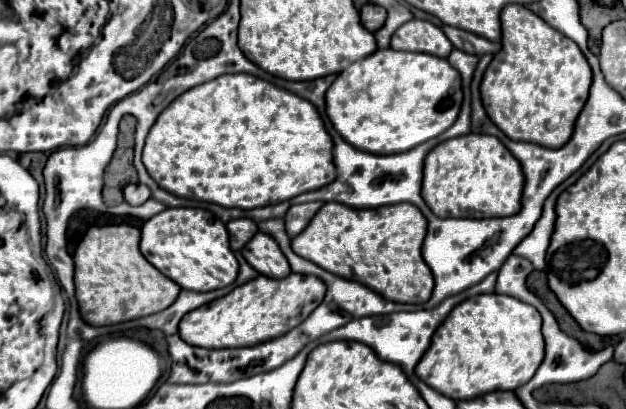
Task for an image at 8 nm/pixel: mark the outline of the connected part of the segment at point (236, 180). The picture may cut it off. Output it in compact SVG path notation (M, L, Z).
M225 74L173 100L149 130L143 148L143 164L149 176L161 188L173 192L173 196L243 210L291 200L297 194L329 184L337 176L333 142L317 108L297 94L251 74Z

